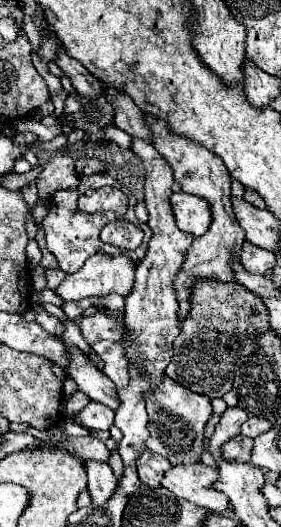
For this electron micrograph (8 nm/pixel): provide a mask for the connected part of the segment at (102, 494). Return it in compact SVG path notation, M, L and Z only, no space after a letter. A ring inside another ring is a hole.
M92 462L86 464L88 472L88 490L92 494L92 504L100 504L106 498L112 496L112 490L116 488L116 474L110 468L108 462Z

